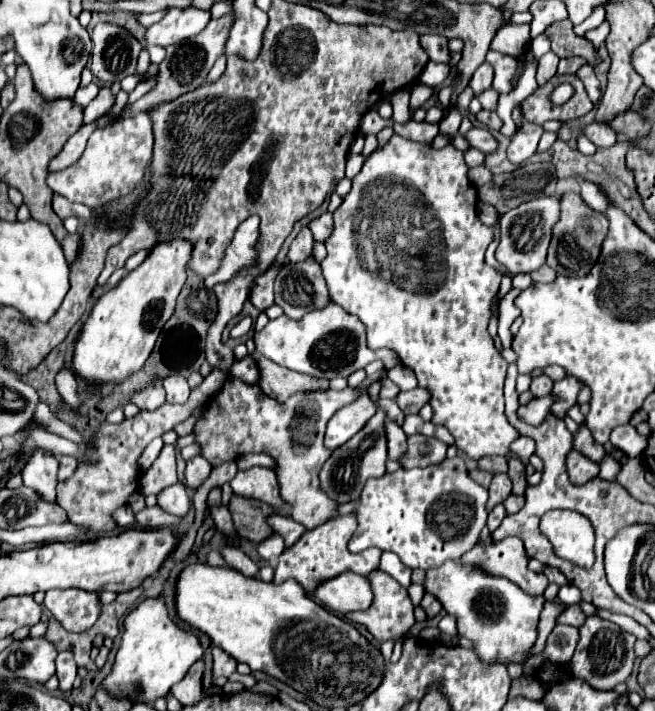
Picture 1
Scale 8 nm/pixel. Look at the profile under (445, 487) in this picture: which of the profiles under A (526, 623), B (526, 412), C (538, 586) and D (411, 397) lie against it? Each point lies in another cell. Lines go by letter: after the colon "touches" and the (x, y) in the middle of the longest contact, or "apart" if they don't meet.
A: touches (443, 563)
B: apart
C: touches (467, 551)
D: apart

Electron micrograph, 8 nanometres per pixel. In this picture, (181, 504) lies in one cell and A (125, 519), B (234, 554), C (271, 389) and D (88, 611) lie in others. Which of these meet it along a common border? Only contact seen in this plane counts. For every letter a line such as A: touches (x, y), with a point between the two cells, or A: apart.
A: apart
B: apart
C: apart
D: apart

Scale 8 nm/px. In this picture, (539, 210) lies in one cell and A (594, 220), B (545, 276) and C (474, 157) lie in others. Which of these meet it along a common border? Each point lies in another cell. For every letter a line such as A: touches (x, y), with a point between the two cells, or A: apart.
A: touches (552, 228)
B: touches (538, 268)
C: apart

